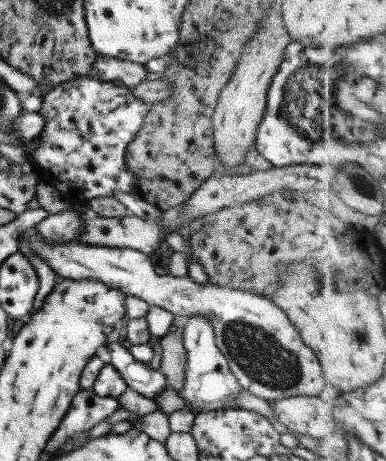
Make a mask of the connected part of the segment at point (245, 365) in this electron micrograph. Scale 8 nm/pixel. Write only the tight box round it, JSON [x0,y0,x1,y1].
[17,226,326,401]

